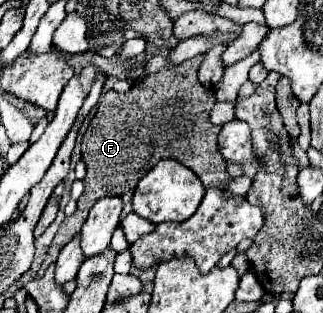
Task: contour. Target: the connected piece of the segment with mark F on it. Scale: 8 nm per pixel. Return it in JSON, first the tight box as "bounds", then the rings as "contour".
{"bounds":[41,55,231,269],"contour":[[[203,55],[187,59],[155,75],[147,75],[143,81],[133,83],[123,95],[113,89],[101,95],[97,111],[81,141],[81,157],[87,165],[87,175],[83,179],[85,191],[77,201],[77,211],[61,223],[41,269],[55,263],[61,247],[79,233],[97,199],[119,197],[133,191],[145,173],[161,159],[175,159],[187,165],[205,187],[227,187],[231,177],[217,151],[217,135],[221,127],[209,121],[209,111],[217,99],[215,91],[201,85],[197,79],[201,61]]]}

